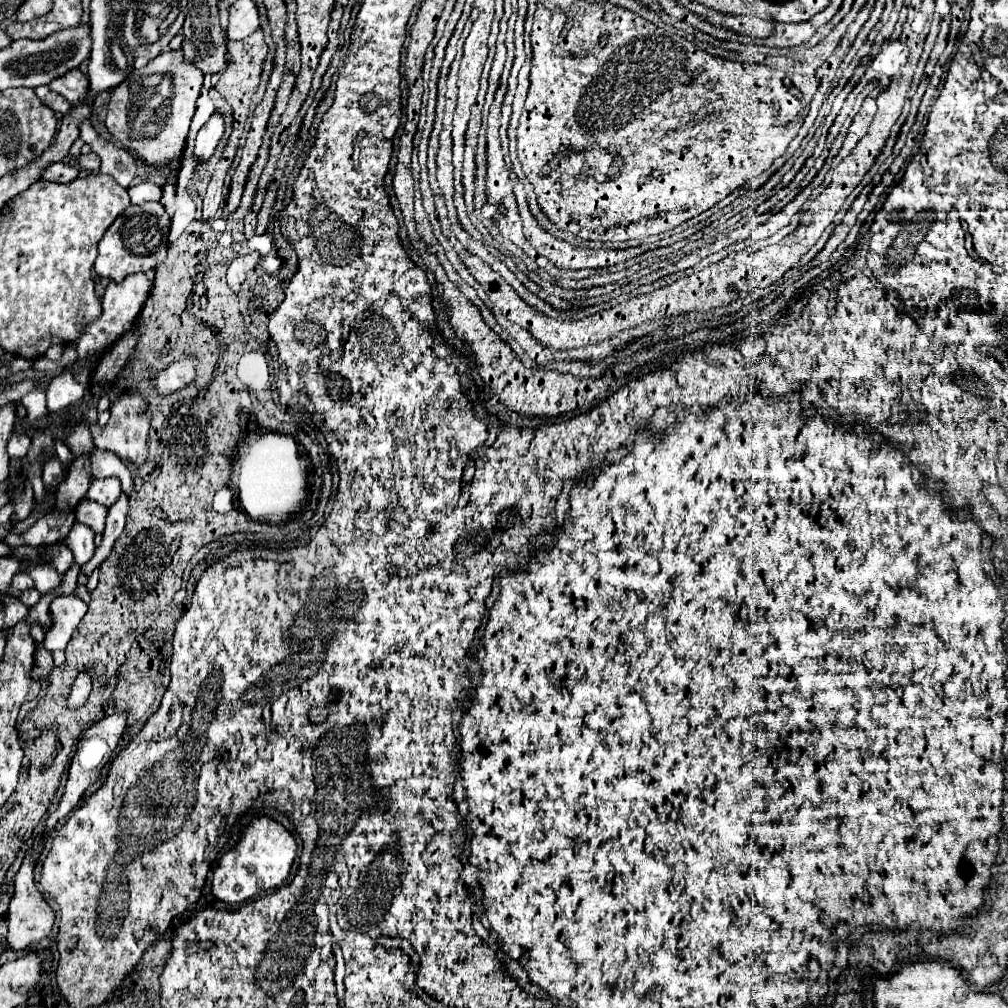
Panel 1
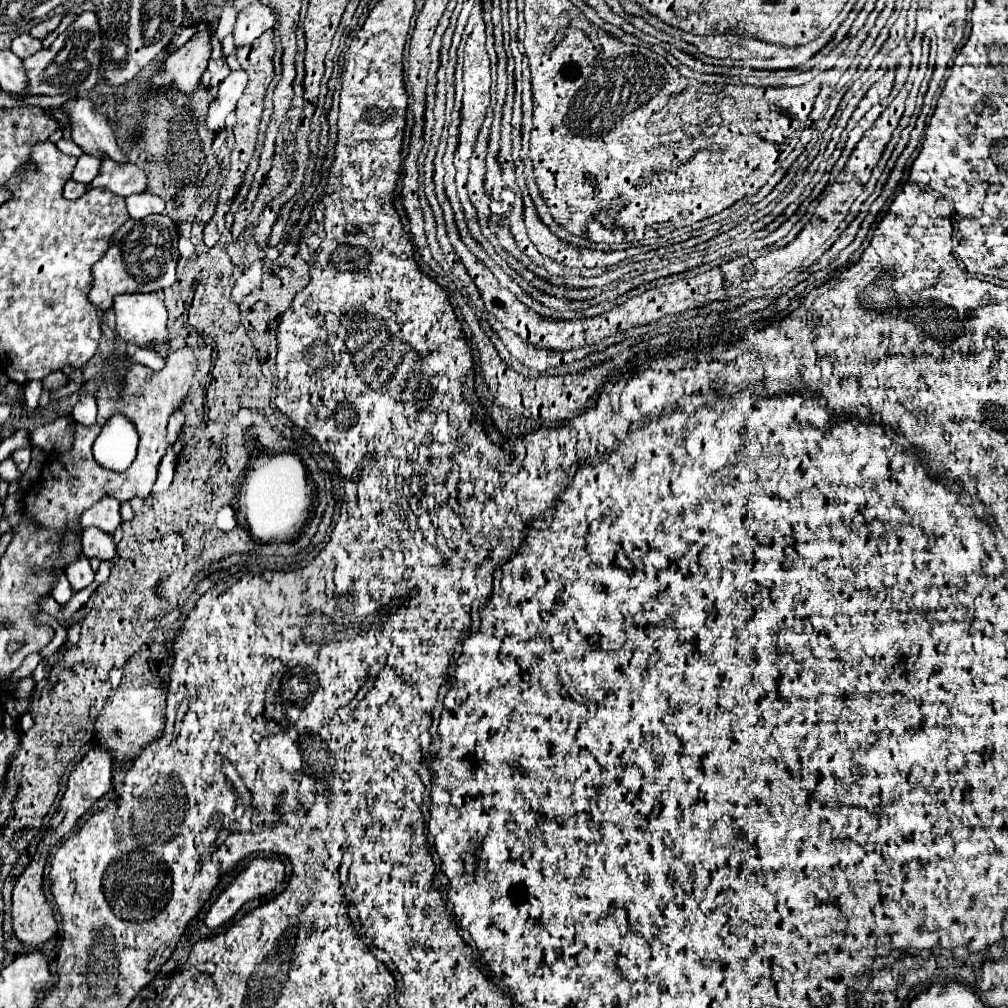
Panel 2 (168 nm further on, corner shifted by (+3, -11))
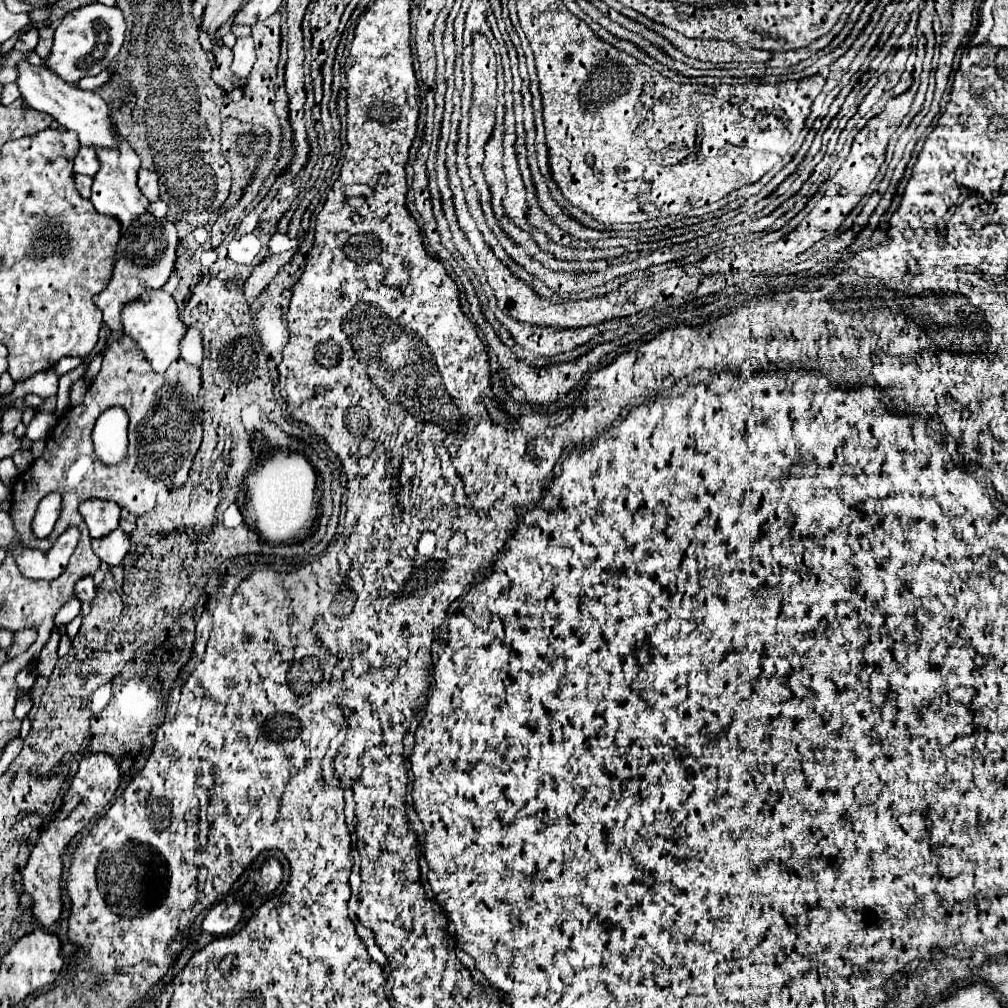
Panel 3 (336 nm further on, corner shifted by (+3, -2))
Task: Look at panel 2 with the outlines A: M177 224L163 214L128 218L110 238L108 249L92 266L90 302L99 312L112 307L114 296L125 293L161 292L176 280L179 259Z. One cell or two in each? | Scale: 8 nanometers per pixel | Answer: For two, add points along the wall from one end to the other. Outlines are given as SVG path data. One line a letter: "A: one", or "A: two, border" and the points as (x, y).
A: one

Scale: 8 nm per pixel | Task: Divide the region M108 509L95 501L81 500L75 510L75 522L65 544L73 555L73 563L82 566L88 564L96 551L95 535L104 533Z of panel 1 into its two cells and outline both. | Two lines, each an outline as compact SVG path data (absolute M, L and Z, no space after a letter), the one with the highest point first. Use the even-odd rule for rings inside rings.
M81 500L75 510L75 520L90 527L95 535L104 533L108 509L95 501Z
M75 520L68 535L65 537L65 544L73 555L73 563L82 566L88 564L96 551L95 534L88 526Z

